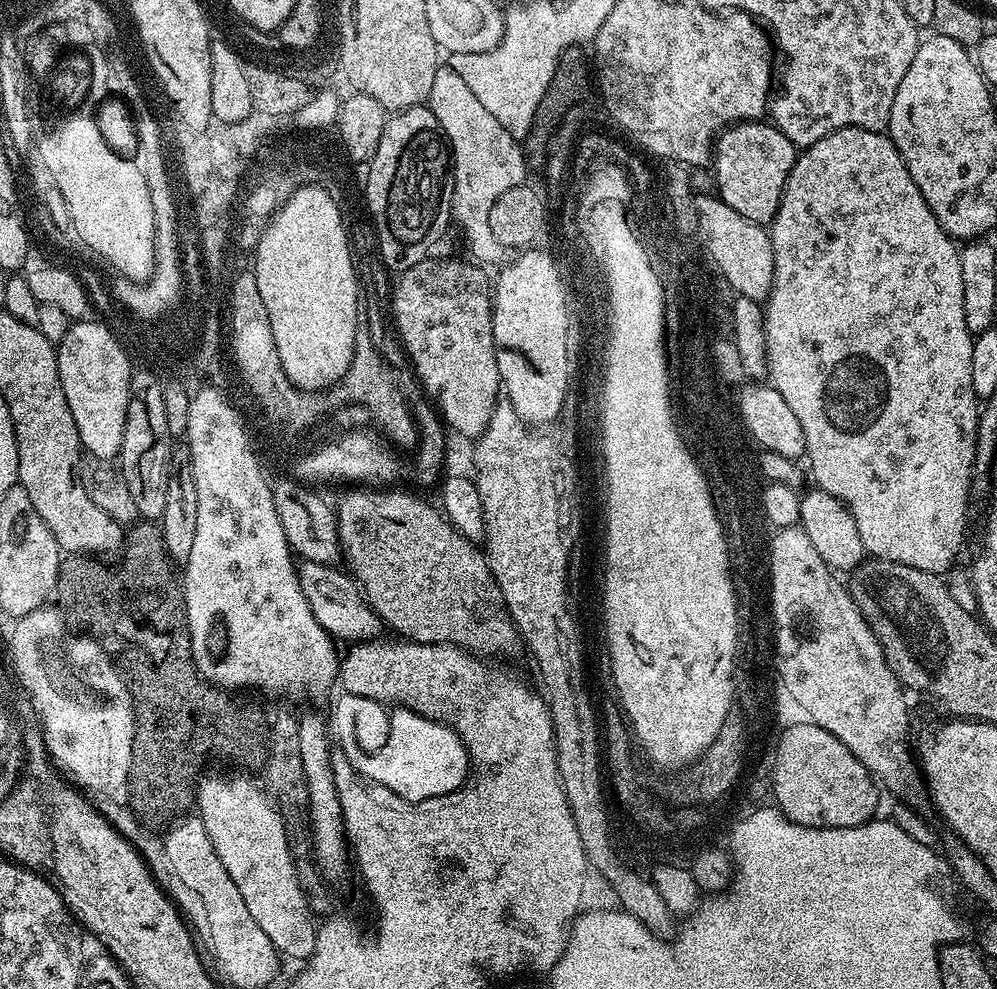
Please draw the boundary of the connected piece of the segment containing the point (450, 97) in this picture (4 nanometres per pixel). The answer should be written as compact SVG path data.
M447 66L437 67L434 74L434 86L430 86L430 94L426 101L427 107L432 109L434 118L438 118L440 128L450 145L450 216L460 227L468 248L472 251L471 259L484 266L496 266L496 256L500 256L500 248L496 248L496 240L492 240L492 232L488 232L488 204L496 200L496 192L504 192L508 184L525 183L526 178L526 152L518 140L511 136L498 118L478 102L478 97L466 86L466 81L454 70Z

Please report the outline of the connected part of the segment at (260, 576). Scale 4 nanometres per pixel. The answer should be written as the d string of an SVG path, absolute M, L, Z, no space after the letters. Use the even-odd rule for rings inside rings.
M202 392L197 397L196 403L190 405L192 416L188 419L188 431L186 433L186 446L190 450L190 462L194 470L194 486L198 489L198 531L194 533L194 546L190 550L188 563L182 568L182 591L184 593L184 613L188 616L188 633L190 634L190 646L192 647L192 661L196 669L209 684L221 690L240 690L236 688L257 688L268 696L304 696L309 692L312 696L320 696L328 692L338 680L341 657L336 656L337 641L329 636L318 618L310 610L306 598L302 594L302 586L298 582L296 573L298 564L294 559L294 553L288 546L288 539L282 530L282 522L278 522L278 510L274 506L272 497L272 484L264 488L261 480L262 474L256 472L256 464L252 456L245 451L243 432L240 431L240 423L236 421L235 412L221 400L216 392Z

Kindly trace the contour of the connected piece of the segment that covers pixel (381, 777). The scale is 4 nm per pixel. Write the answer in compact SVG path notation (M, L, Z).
M340 694L330 713L330 736L351 764L376 784L386 786L411 804L445 796L464 785L470 775L468 747L455 727L439 724L423 711L407 706L387 716L379 699Z

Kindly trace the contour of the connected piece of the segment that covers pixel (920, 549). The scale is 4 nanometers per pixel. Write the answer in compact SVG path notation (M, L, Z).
M843 128L826 134L826 138L818 138L810 147L803 149L797 155L794 166L788 175L788 181L784 184L784 193L780 199L780 205L776 215L772 218L770 225L772 238L772 249L774 250L774 282L772 293L768 296L763 305L764 313L764 350L766 353L766 376L773 388L786 398L786 406L794 410L794 418L802 425L802 434L806 438L807 467L810 469L810 476L814 479L815 487L826 490L826 494L834 494L850 510L854 518L854 526L858 526L858 534L862 534L862 546L869 557L886 562L898 562L902 566L914 566L914 570L926 570L926 574L943 576L957 563L956 555L964 544L964 523L968 516L968 482L974 473L976 465L976 431L980 425L981 409L978 407L978 397L974 394L974 374L970 370L970 354L972 353L972 342L974 333L966 326L966 310L962 310L962 266L960 265L960 248L957 241L949 236L948 231L940 225L938 218L926 206L926 200L918 190L914 178L910 178L910 170L902 158L902 154L894 146L894 142L884 132L875 132L865 128Z

